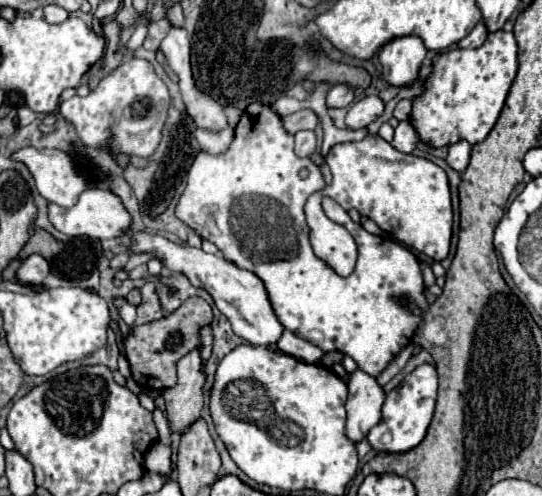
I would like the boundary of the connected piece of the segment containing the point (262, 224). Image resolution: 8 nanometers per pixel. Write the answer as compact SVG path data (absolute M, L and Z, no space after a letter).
M251 104L241 116L241 122L235 130L235 140L225 156L209 156L205 152L197 154L187 174L187 188L177 204L177 218L191 226L201 238L213 242L223 252L227 262L259 276L259 280L265 284L269 302L279 322L289 332L315 344L323 352L337 350L351 356L363 372L377 378L399 354L399 350L411 344L411 338L419 326L419 316L415 316L409 306L417 306L419 310L425 310L429 306L423 294L421 264L407 246L389 238L369 234L361 224L355 224L335 200L323 198L325 214L333 218L333 222L345 226L359 248L355 270L347 278L335 274L327 262L319 260L313 254L313 248L309 244L309 226L303 212L307 198L323 186L325 180L311 158L299 158L293 152L293 136L285 132L281 118L263 104Z

